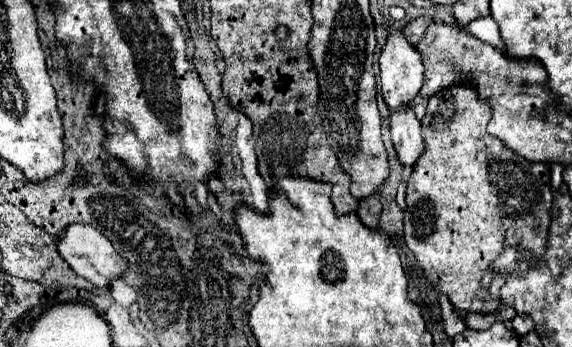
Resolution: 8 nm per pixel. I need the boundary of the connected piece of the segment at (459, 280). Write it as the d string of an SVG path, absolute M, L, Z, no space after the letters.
M453 84L433 94L427 102L427 114L421 120L421 136L425 150L413 166L407 182L405 210L405 242L415 254L427 282L445 292L451 304L461 312L493 312L501 306L499 288L503 276L495 276L491 288L481 288L481 276L499 256L505 240L541 256L547 246L549 210L553 202L551 170L547 162L527 162L511 152L503 140L487 132L491 120L491 104L479 98L473 84Z

